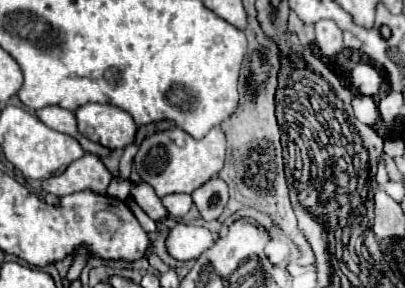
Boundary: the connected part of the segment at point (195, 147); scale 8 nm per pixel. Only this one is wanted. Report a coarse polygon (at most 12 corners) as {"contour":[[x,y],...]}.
{"contour":[[180,127],[134,155],[158,197],[192,193],[222,171],[226,137]]}

